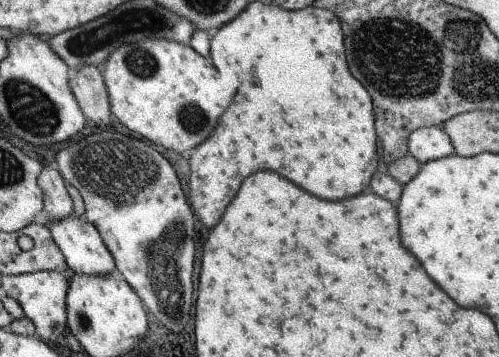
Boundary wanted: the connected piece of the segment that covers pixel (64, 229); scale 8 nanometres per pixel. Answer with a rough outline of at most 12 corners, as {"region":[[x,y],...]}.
{"region":[[72,212],[49,221],[75,273],[105,276],[116,264],[98,230]]}

